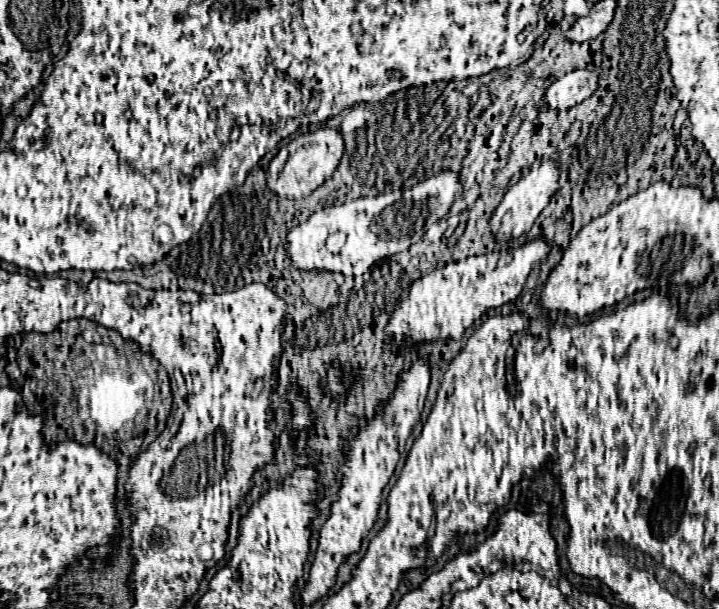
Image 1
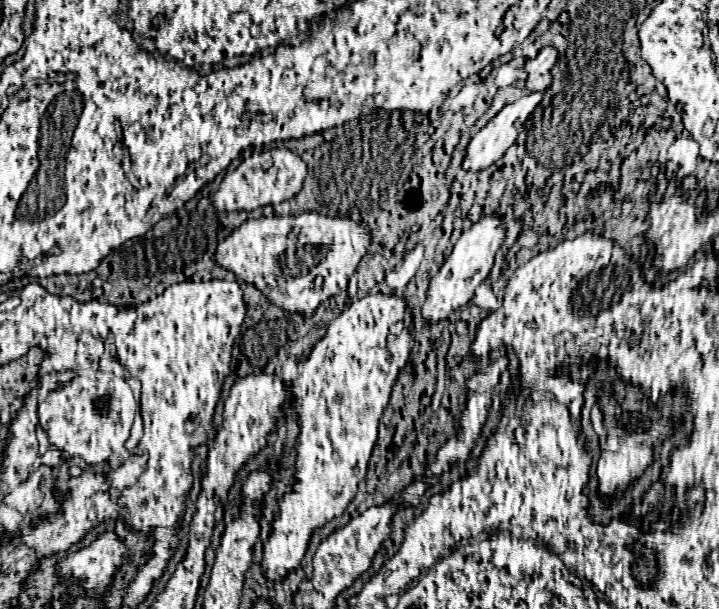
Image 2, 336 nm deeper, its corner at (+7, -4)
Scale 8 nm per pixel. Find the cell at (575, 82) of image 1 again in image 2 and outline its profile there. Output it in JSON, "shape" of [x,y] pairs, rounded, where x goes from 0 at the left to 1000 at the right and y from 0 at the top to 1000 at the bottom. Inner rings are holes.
{"shape":[[[741,151],[741,154],[730,154],[725,164],[719,164],[719,167],[713,167],[713,171],[705,171],[686,197],[680,197],[658,227],[655,227],[655,233],[650,236],[650,253],[647,253],[647,259],[644,259],[644,279],[650,279],[650,282],[666,282],[666,279],[672,279],[672,276],[677,276],[677,273],[683,273],[686,266],[691,266],[700,253],[702,253],[702,246],[716,233],[716,227],[719,227],[719,220],[727,213],[727,204],[730,204],[730,197],[733,197],[733,190],[744,181],[744,174],[755,164],[755,154],[758,151]]]}

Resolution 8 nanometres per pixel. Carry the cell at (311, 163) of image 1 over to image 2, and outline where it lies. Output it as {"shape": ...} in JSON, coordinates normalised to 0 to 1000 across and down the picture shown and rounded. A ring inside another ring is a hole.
{"shape":[[[381,241],[363,251],[352,251],[338,259],[324,282],[313,286],[313,292],[307,296],[307,302],[296,319],[296,338],[313,348],[321,348],[321,345],[349,348],[360,338],[391,335],[394,328],[402,328],[410,319],[416,319],[424,289],[427,289],[424,266],[405,246]]]}

